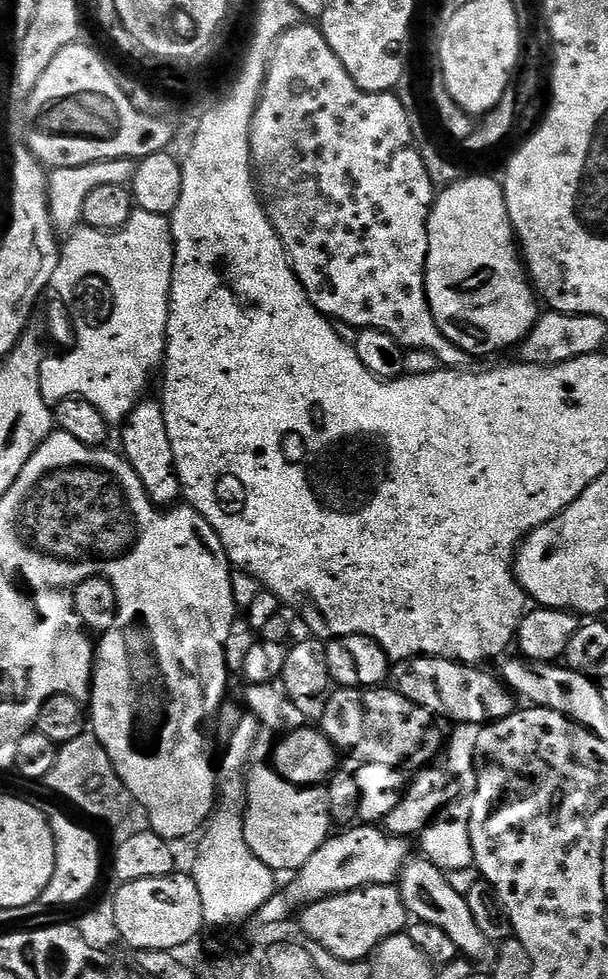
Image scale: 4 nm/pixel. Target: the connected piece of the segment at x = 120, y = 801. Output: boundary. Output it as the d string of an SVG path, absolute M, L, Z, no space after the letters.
M85 734L74 738L74 742L59 745L54 758L54 770L50 770L46 787L57 792L65 805L73 804L80 812L101 820L104 824L120 824L134 808L131 794L126 790L122 778L114 770L114 762L110 762L110 754L98 742L98 738Z

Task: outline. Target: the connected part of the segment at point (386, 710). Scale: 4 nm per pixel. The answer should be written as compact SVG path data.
M337 687L335 691L323 701L324 717L318 724L332 745L343 755L345 752L353 756L357 765L377 764L401 770L419 770L429 767L435 761L432 759L441 755L442 734L440 738L437 717L391 687Z

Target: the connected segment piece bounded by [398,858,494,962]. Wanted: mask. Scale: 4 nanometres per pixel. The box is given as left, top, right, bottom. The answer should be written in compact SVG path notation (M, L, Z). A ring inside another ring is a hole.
M425 858L409 859L400 872L398 881L400 897L406 906L409 917L413 921L430 922L446 930L446 934L454 941L457 953L469 961L487 961L493 955L494 944L478 930L478 922L474 922L474 914L470 914L467 895L457 892L450 886L446 872Z

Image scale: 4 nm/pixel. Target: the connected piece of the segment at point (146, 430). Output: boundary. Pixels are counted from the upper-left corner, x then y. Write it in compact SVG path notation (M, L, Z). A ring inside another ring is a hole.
M149 398L141 399L136 409L130 413L123 425L124 448L122 455L134 466L134 474L142 478L142 486L146 486L146 494L157 506L172 506L181 499L180 479L176 473L174 450L170 450L170 434L166 434L166 418L163 403L156 404Z

